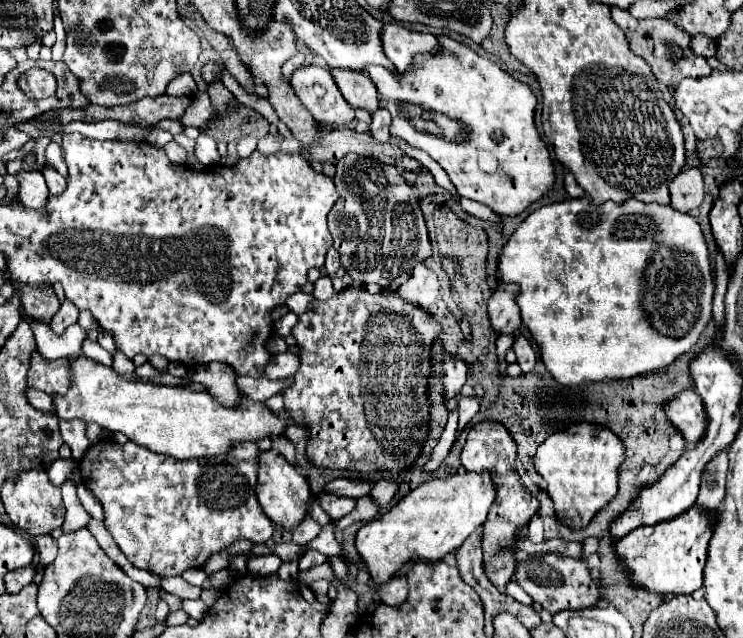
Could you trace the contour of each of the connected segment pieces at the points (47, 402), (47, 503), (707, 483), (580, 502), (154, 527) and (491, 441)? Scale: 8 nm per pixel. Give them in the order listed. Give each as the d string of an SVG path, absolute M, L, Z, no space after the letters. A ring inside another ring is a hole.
M27 389L27 399L31 401L31 405L43 413L49 413L53 409L51 405L51 395L43 393L43 391L33 391L33 389Z
M27 471L21 473L19 477L11 477L11 481L3 483L1 489L1 501L5 505L5 511L9 519L21 527L23 531L31 535L41 535L41 533L51 533L63 525L65 509L63 509L63 499L59 487L55 487L49 481L49 475L45 471Z
M727 453L717 455L705 469L701 479L701 491L697 497L697 505L705 507L711 513L719 511L719 505L725 497L725 477L727 477Z
M591 423L569 425L565 431L549 435L533 457L535 469L545 479L547 493L555 503L557 519L571 529L587 527L595 513L617 495L617 477L623 459L623 441L609 429Z
M105 439L87 449L85 457L79 461L79 473L85 487L99 499L103 507L105 529L115 539L125 557L137 569L145 569L161 577L175 577L187 569L203 567L213 553L229 547L241 537L255 543L265 543L273 535L273 521L263 513L255 497L259 465L257 457L259 449L255 443L239 443L229 451L229 455L175 461L173 457L151 453L133 441L121 445L113 439Z
M481 421L475 423L469 433L465 447L461 451L461 465L465 471L475 471L483 473L489 471L495 487L497 487L497 501L491 507L487 521L483 523L483 533L481 533L481 549L483 549L483 561L485 561L485 573L489 581L505 595L507 583L513 579L517 557L515 557L515 541L521 535L521 531L527 529L531 517L539 509L539 499L535 499L525 485L521 483L521 477L517 475L515 469L515 459L517 459L517 445L509 431L501 423L491 423L491 421Z

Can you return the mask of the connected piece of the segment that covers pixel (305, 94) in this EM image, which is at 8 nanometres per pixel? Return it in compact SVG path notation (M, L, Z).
M301 67L291 75L291 87L317 123L347 125L355 119L355 109L343 99L327 67Z

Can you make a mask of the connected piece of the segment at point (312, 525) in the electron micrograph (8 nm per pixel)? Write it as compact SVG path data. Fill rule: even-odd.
M307 515L303 519L303 523L293 529L293 541L299 543L299 545L303 545L303 543L315 539L319 535L319 531L321 531L321 525L311 515Z

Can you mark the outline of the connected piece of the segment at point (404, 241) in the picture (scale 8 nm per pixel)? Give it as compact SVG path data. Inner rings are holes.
M349 153L337 161L333 181L341 197L329 213L329 231L333 235L333 247L341 255L341 265L353 285L397 289L411 277L413 267L431 255L417 193L395 165L385 165L379 159L357 153Z

